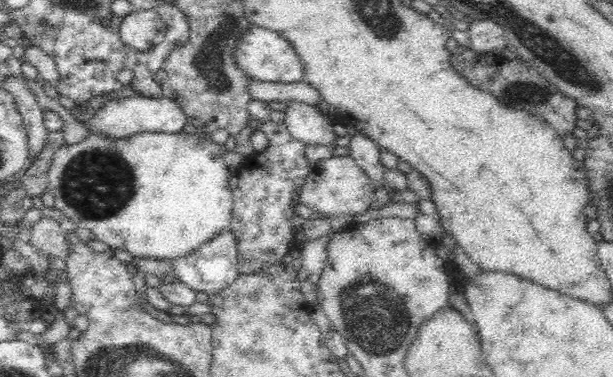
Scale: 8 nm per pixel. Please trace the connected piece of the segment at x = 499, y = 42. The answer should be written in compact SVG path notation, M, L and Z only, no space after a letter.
M473 20L467 32L471 39L471 51L478 55L500 55L508 47L504 30L494 21Z

